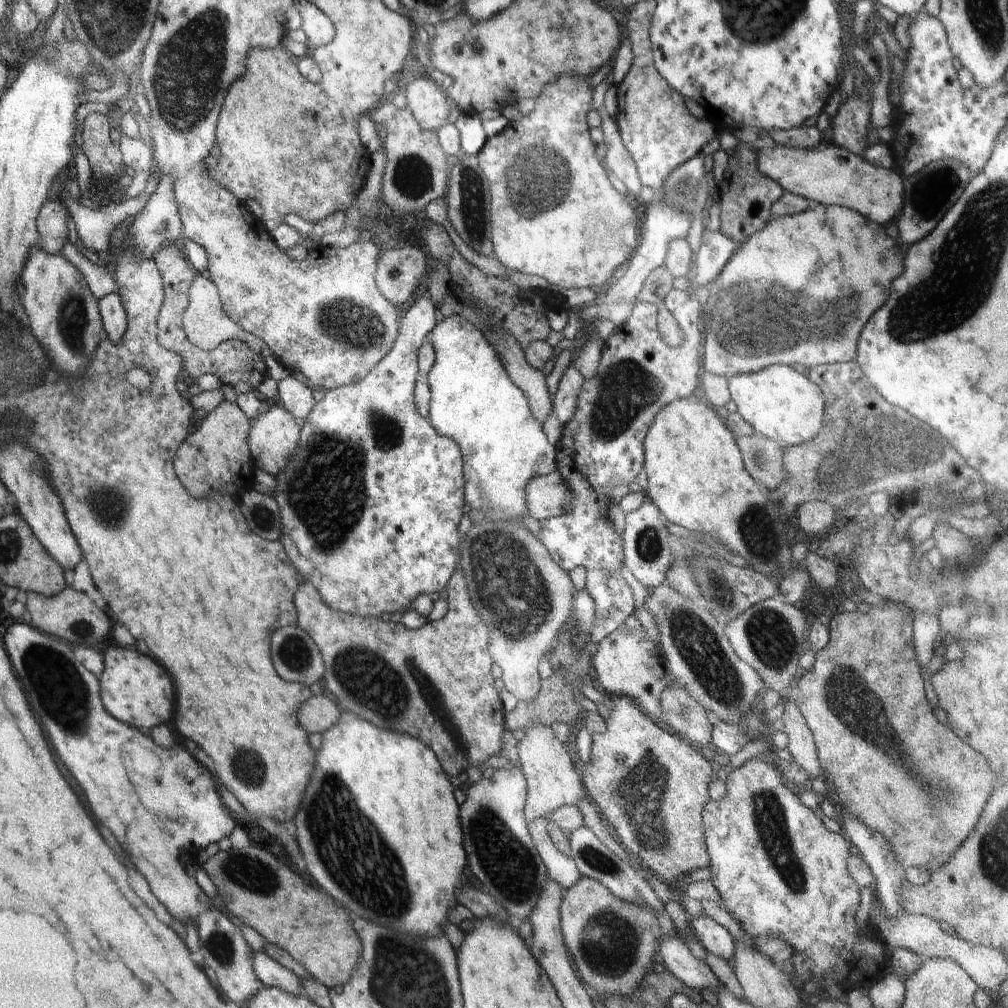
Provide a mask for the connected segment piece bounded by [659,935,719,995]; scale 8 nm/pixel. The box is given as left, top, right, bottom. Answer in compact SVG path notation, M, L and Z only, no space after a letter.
M672 935L661 942L659 948L659 960L664 964L666 969L672 973L678 980L681 980L686 986L700 990L712 990L715 993L719 990L719 979L712 972L712 969L704 962L699 961L684 942L684 938Z

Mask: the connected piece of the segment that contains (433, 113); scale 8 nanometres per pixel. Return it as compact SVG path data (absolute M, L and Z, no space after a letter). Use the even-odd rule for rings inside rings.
M418 77L406 86L406 107L424 130L436 131L450 114L444 82Z

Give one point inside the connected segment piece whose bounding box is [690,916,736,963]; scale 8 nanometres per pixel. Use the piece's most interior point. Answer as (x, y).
(714, 938)

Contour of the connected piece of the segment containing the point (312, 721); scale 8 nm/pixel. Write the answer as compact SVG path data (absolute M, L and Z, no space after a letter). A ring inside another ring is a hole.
M329 694L312 695L300 706L298 718L308 734L320 732L324 734L332 725L339 721L342 708Z

